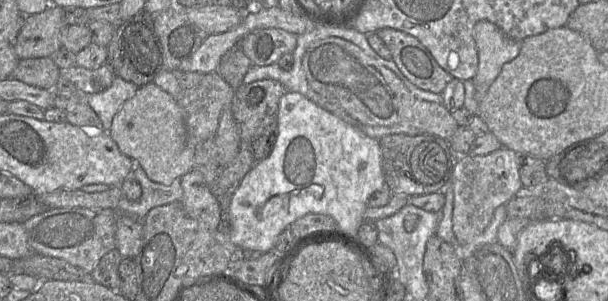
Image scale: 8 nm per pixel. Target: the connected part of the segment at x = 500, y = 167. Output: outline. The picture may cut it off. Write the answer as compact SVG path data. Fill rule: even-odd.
M506 147L487 155L463 155L453 171L452 229L457 246L463 246L481 234L490 224L495 210L505 205L520 189L518 154Z

